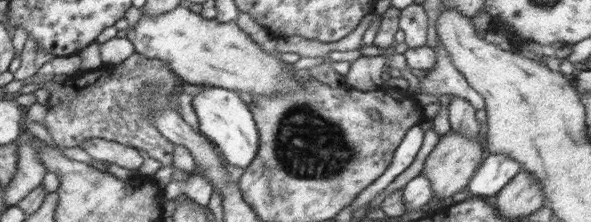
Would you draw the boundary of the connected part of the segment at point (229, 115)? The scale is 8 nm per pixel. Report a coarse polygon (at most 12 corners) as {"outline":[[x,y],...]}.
{"outline":[[199,85],[198,129],[228,165],[246,169],[258,132],[238,93]]}

